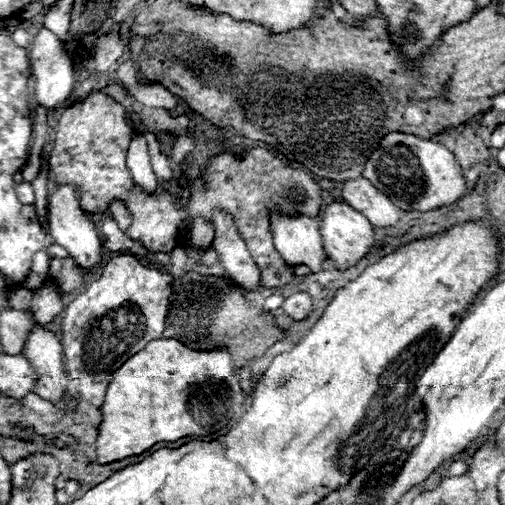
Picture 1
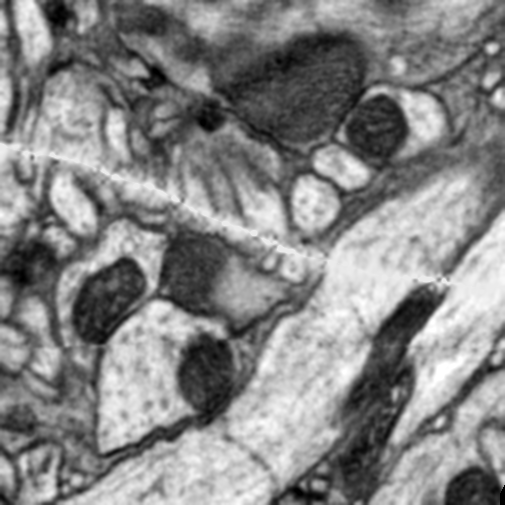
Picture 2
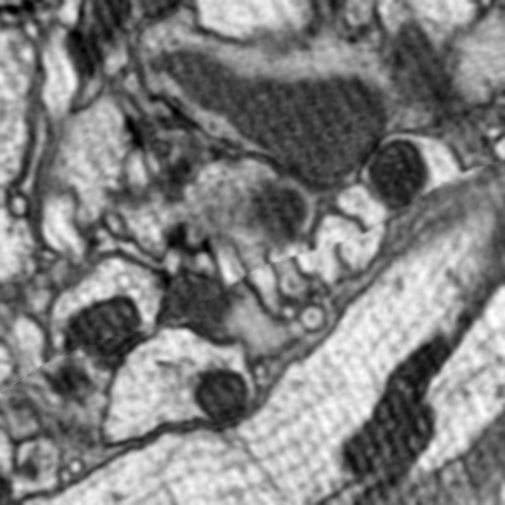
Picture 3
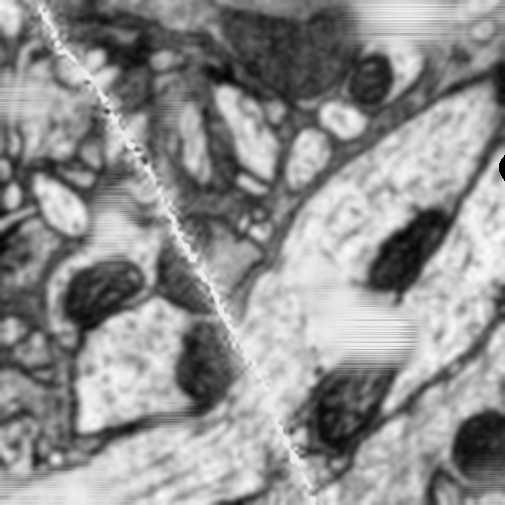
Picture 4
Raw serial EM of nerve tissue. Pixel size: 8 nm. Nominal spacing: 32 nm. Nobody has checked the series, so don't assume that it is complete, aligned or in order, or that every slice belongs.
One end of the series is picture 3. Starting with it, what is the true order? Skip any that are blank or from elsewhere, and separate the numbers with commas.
3, 1, 2, 4

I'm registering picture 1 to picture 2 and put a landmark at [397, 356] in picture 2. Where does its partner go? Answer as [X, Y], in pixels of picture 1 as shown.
[405, 396]

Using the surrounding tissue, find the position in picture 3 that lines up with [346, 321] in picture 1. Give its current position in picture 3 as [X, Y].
[355, 333]

